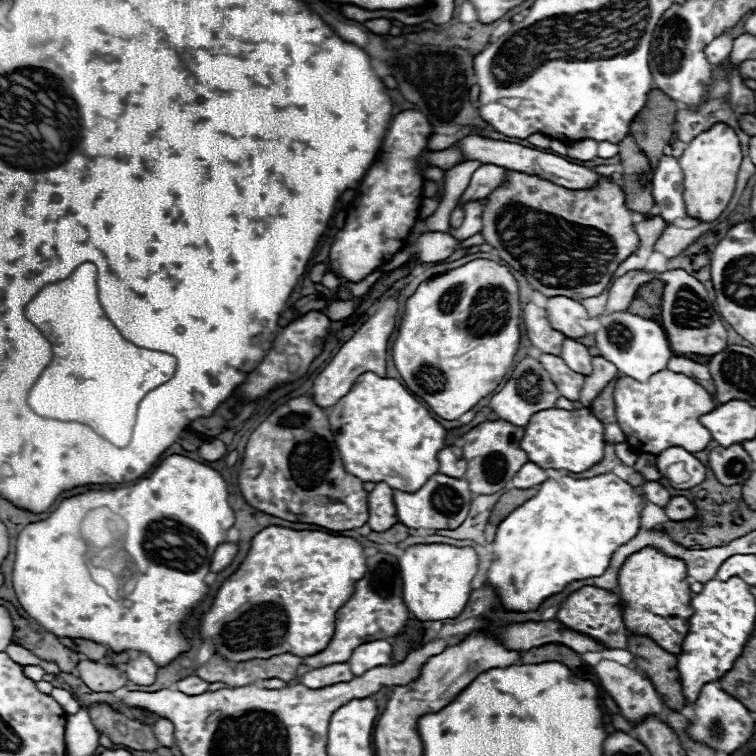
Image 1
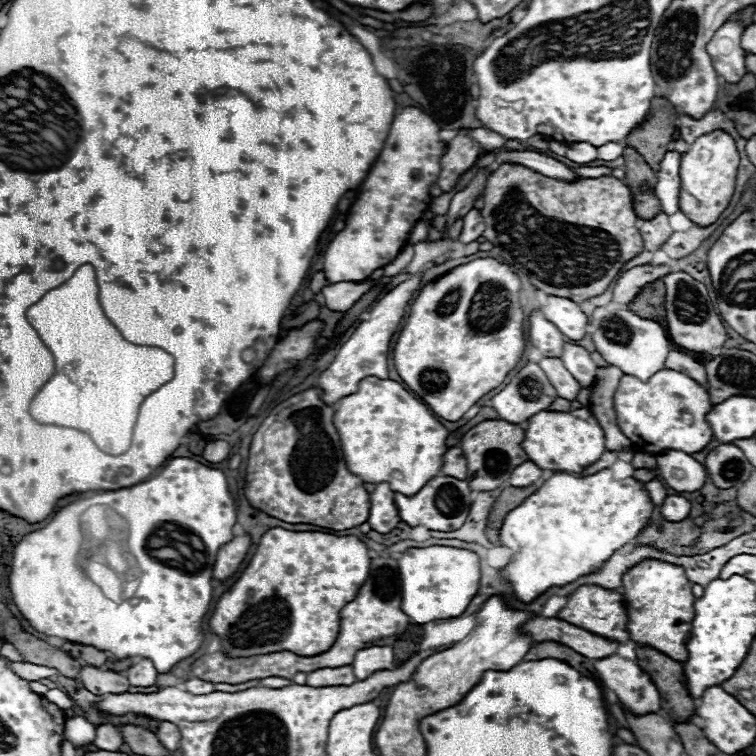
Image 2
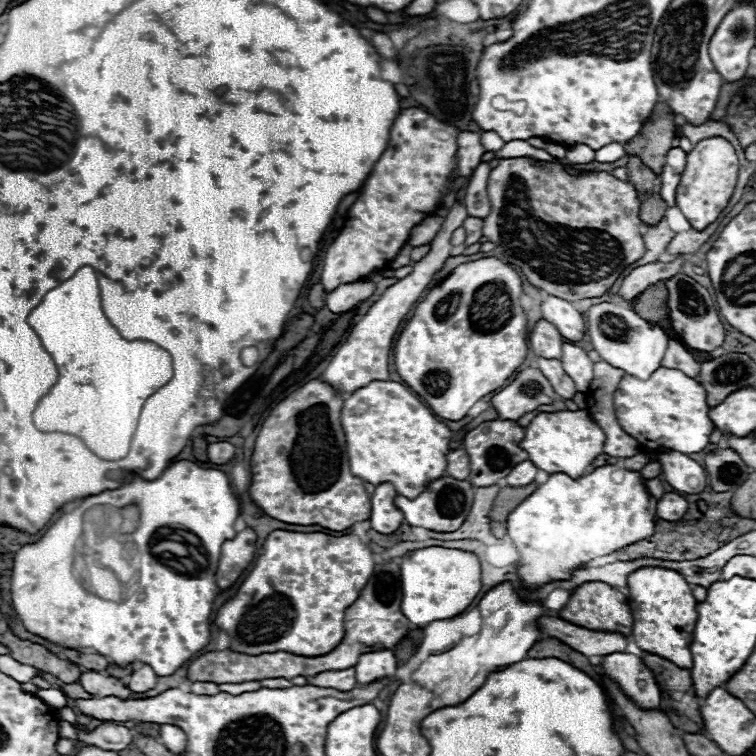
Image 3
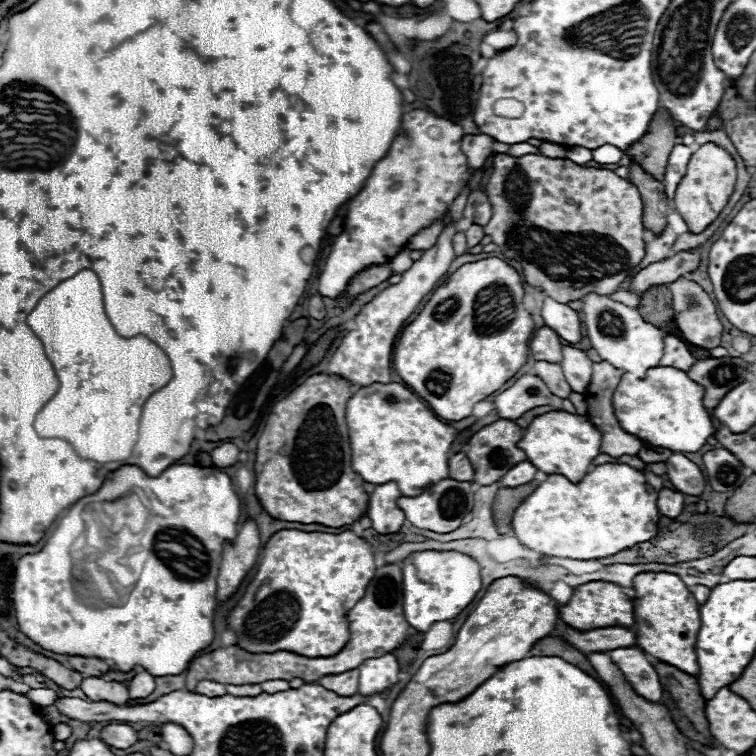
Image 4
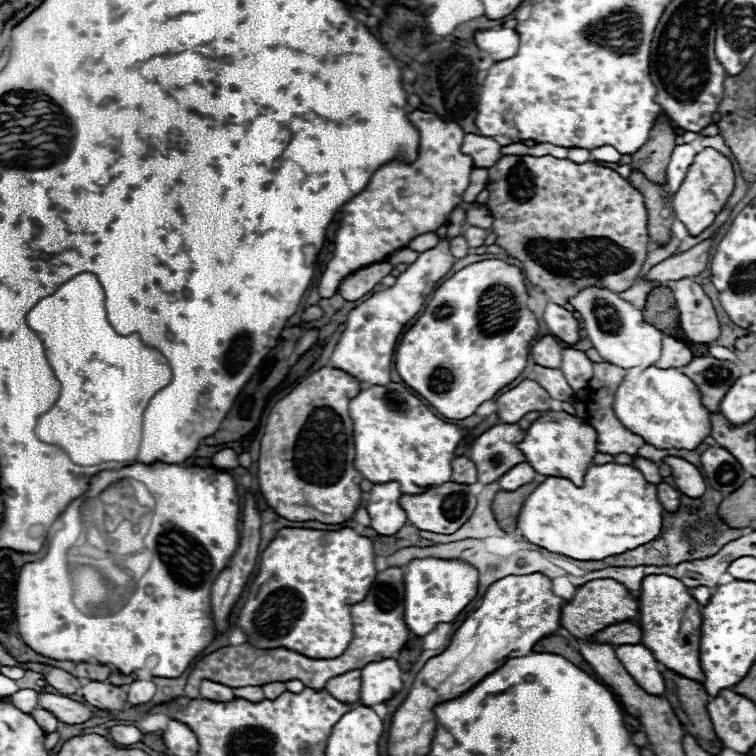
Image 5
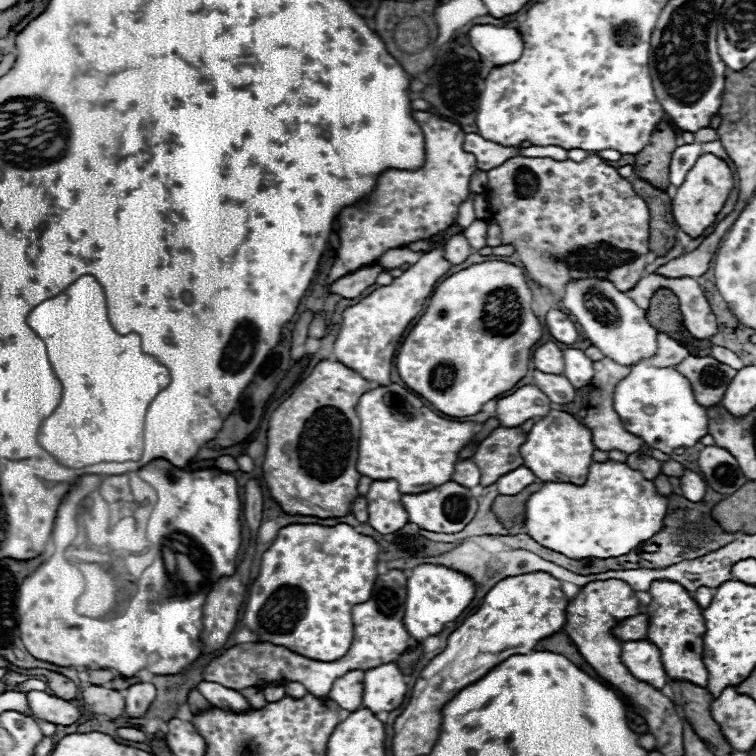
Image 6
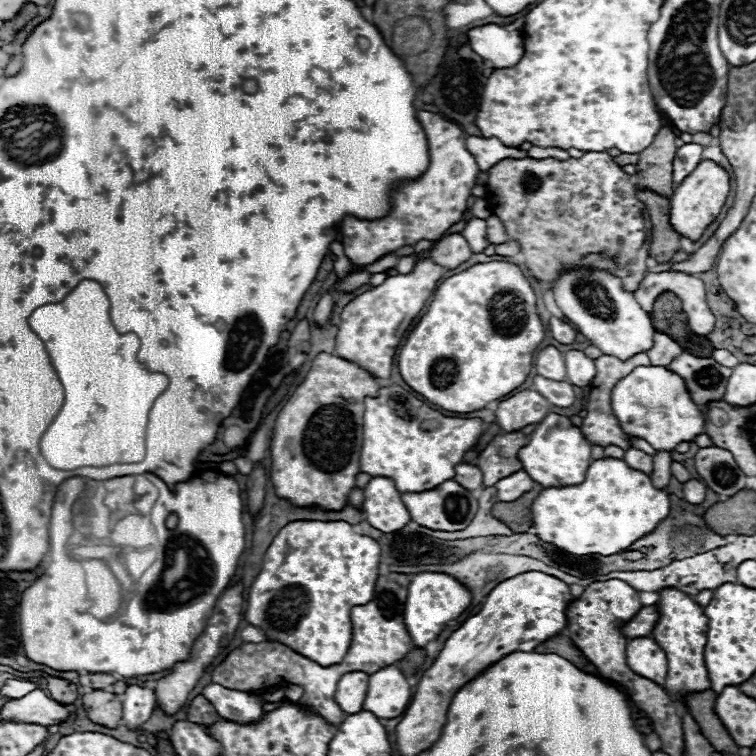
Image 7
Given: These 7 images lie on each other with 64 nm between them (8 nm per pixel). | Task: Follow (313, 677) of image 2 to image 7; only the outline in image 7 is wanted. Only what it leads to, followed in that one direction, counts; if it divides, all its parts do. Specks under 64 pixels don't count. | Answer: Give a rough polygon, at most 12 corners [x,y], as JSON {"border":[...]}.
{"border":[[348,672],[338,680],[334,700],[348,714],[366,698],[368,676]]}

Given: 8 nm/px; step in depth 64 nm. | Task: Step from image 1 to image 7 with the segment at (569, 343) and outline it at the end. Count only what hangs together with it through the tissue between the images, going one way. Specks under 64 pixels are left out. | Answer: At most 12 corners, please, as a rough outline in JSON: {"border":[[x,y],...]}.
{"border":[[568,350],[566,380],[580,388],[596,376],[594,360]]}

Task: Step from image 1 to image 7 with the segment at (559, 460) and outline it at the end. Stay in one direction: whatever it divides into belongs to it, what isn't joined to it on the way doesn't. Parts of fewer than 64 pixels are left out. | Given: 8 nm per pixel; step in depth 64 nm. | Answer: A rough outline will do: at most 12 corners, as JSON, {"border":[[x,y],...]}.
{"border":[[550,412],[518,458],[544,488],[584,482],[592,444]]}

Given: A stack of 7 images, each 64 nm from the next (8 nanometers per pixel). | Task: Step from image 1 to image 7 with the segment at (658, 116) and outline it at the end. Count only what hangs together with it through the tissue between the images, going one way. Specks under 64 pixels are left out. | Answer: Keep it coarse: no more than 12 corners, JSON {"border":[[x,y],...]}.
{"border":[[662,126],[640,152],[634,184],[672,196],[676,134]]}

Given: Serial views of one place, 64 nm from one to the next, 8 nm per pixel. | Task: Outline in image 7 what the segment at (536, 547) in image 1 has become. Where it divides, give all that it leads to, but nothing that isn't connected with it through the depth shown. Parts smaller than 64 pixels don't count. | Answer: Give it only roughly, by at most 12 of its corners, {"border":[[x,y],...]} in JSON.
{"border":[[624,460],[544,488],[532,532],[572,554],[612,556],[670,512]]}

